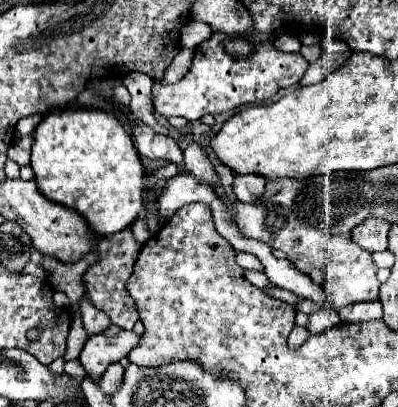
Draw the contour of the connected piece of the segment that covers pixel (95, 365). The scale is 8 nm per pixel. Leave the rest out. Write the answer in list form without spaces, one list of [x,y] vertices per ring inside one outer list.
[[[121,330],[113,338],[105,334],[89,336],[89,340],[85,342],[85,348],[81,350],[79,362],[83,364],[85,372],[89,372],[95,378],[95,382],[99,382],[107,366],[127,356],[139,344],[139,340],[141,340],[141,334],[135,334],[133,330]]]

